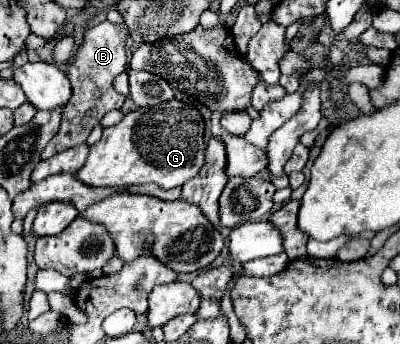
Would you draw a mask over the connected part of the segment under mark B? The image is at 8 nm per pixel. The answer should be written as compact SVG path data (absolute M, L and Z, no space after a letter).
M101 22L91 26L85 32L85 42L79 46L77 56L71 64L67 64L65 74L71 80L73 86L73 98L67 102L61 118L59 132L49 140L45 150L41 152L41 160L47 160L67 148L73 148L77 144L83 144L89 136L89 132L99 124L105 112L121 108L125 102L125 96L119 94L113 88L113 78L125 70L127 56L125 56L125 38L127 38L127 26Z

